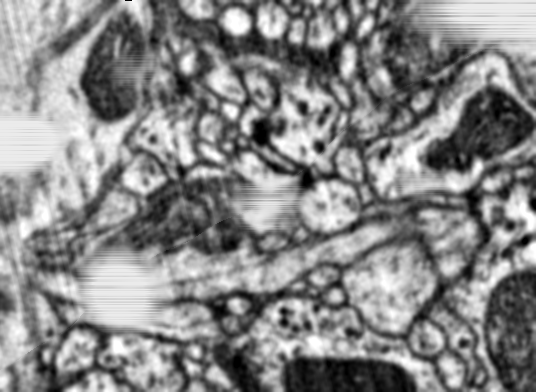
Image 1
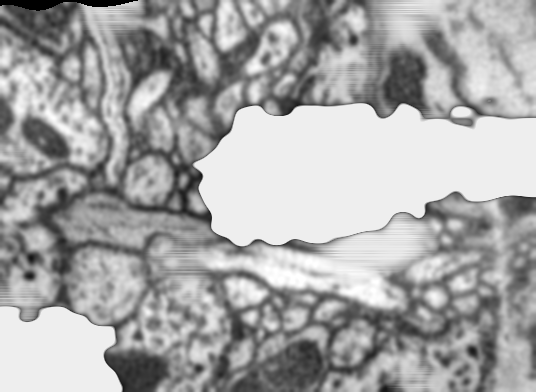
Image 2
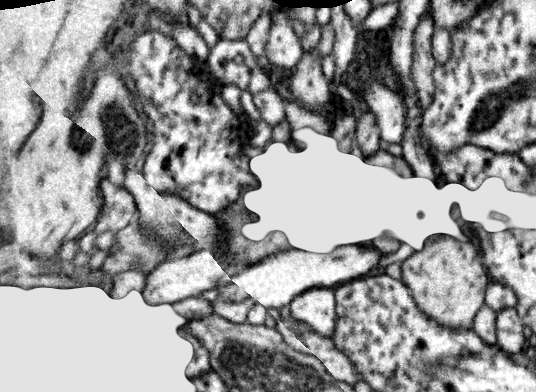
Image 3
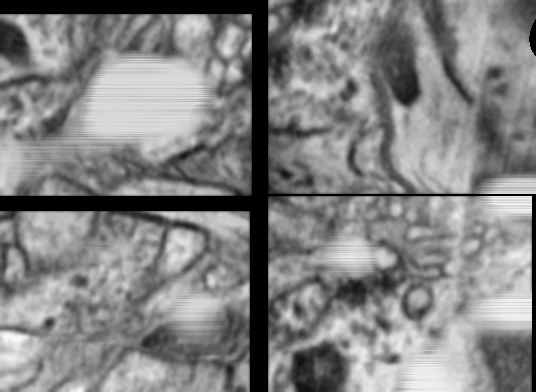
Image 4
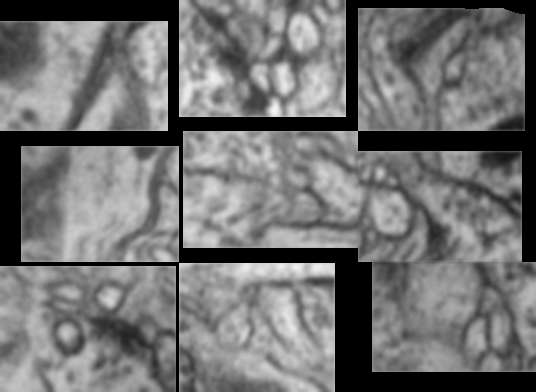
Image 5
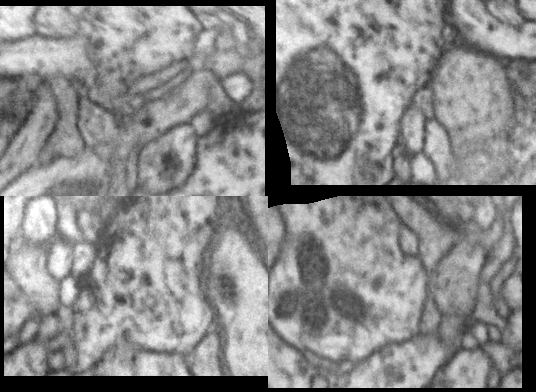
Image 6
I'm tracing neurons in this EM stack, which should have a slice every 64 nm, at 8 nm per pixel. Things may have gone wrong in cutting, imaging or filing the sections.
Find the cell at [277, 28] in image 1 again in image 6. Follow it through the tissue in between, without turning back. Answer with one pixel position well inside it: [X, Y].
[39, 224]

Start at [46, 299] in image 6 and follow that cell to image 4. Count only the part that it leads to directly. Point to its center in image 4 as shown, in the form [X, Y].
[191, 35]

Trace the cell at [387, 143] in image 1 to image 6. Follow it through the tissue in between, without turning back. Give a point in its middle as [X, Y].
[341, 287]

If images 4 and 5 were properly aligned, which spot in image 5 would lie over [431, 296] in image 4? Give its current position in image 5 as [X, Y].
[55, 328]

